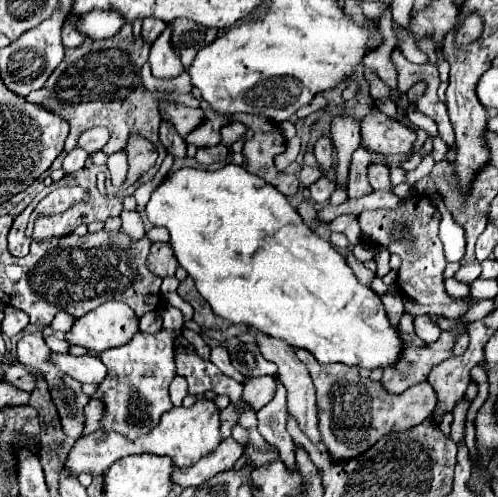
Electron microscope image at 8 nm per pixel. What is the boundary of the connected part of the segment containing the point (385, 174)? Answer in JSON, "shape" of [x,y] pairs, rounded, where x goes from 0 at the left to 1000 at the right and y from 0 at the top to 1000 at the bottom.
{"shape":[[[747,330],[739,338],[739,358],[743,358],[743,370],[751,382],[791,378],[783,366],[783,338],[771,330]]]}

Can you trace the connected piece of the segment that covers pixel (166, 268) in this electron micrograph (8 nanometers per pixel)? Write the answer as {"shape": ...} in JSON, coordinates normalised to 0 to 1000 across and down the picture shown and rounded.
{"shape":[[[305,491],[301,511],[297,511],[297,539],[321,559],[349,555],[357,527],[345,511],[345,499],[337,491]]]}

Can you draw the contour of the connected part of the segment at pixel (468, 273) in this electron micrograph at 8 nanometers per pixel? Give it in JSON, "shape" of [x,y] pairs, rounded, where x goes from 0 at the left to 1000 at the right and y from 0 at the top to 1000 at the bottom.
{"shape":[[[964,531],[928,535],[928,539],[916,547],[916,559],[928,563],[928,567],[936,567],[936,571],[948,571],[960,555],[964,555]]]}

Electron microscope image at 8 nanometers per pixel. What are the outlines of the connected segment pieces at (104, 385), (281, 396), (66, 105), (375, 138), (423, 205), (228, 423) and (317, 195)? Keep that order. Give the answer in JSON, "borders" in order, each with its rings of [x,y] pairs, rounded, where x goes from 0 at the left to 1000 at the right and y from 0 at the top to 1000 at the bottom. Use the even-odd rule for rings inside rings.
{"borders":[[[[321,616],[317,626],[325,626],[325,668],[309,676],[281,668],[257,692],[209,704],[201,712],[201,724],[217,740],[217,757],[197,773],[193,789],[181,797],[169,821],[169,877],[193,865],[209,865],[241,869],[257,885],[273,885],[297,873],[309,853],[321,849],[321,837],[349,817],[337,793],[337,777],[353,757],[345,684],[351,668],[365,664],[367,634],[345,616]]],[[[554,769],[558,785],[546,809],[538,809],[522,829],[518,829],[518,849],[522,849],[522,873],[554,893],[562,909],[562,926],[590,946],[590,889],[578,877],[574,865],[574,845],[578,845],[578,825],[574,825],[574,789],[562,769]]],[[[249,48],[249,56],[209,80],[173,80],[165,93],[133,97],[129,121],[120,133],[100,149],[92,169],[80,181],[60,185],[52,197],[64,209],[80,209],[84,217],[116,229],[141,249],[141,270],[129,290],[129,306],[141,306],[153,290],[153,278],[165,262],[209,254],[221,262],[221,282],[209,294],[209,310],[237,306],[253,294],[253,282],[265,266],[285,270],[289,278],[305,282],[317,302],[317,322],[305,334],[305,350],[317,346],[333,298],[321,290],[317,278],[317,249],[321,249],[321,205],[349,205],[349,209],[373,209],[382,217],[398,217],[402,205],[386,189],[301,189],[285,177],[281,165],[281,137],[297,117],[301,89],[289,89],[285,76],[269,80],[265,52]]],[[[759,217],[743,221],[727,237],[727,294],[763,306],[763,310],[815,310],[823,306],[827,290],[835,282],[835,270],[803,249],[799,241],[787,241]]],[[[835,390],[815,398],[803,419],[795,423],[751,423],[751,427],[727,427],[719,435],[727,471],[735,487],[755,487],[775,495],[783,507],[799,511],[807,519],[807,535],[799,543],[799,579],[811,596],[839,612],[904,612],[916,608],[908,596],[900,596],[892,579],[892,539],[896,539],[896,515],[888,503],[888,487],[880,479],[880,455],[884,455],[884,431],[876,414],[851,394]]],[[[462,813],[454,825],[442,829],[442,845],[446,845],[446,877],[450,877],[450,881],[462,877],[462,861],[478,849],[474,841],[478,841],[478,829],[474,829],[474,821],[470,821],[466,813]]],[[[647,354],[627,374],[618,374],[618,382],[622,382],[622,402],[627,406],[659,406],[663,394],[667,394],[667,386],[675,382],[675,366]]]]}

